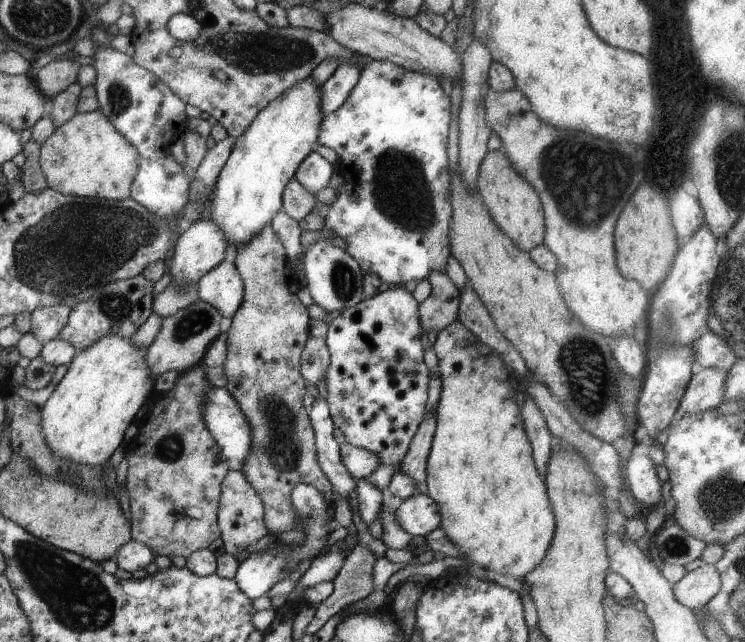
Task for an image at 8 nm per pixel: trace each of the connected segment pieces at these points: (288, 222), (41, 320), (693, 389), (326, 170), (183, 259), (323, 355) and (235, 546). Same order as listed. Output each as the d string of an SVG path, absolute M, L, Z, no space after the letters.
M281 210L275 212L273 218L270 220L270 226L275 232L275 236L281 242L285 256L288 258L288 264L295 269L297 266L297 260L299 260L299 252L301 252L301 246L299 246L299 236L301 229L299 229L298 221L289 218L287 214Z
M63 304L43 306L30 312L30 329L37 342L45 344L57 337L57 332L67 320L70 309Z
M709 367L692 373L669 427L675 426L683 416L695 416L695 412L703 412L718 406L723 400L725 376L727 370Z
M312 150L303 158L292 176L309 194L317 194L319 190L328 186L329 179L335 168L321 157L315 150Z
M211 220L190 223L183 229L183 233L178 236L175 242L173 256L169 260L168 268L171 280L179 288L185 288L187 284L196 284L201 276L223 260L226 249L227 240L223 238L223 232Z
M310 334L299 355L299 370L305 384L315 386L324 380L330 352L325 344L325 337L313 337Z
M236 466L231 467L221 480L216 523L219 527L219 538L222 540L224 552L233 556L269 533L264 523L263 503Z

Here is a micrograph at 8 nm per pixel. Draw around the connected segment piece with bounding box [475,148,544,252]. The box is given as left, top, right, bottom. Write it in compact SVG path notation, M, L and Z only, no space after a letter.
M501 148L487 151L483 160L480 160L475 191L481 196L481 202L487 208L487 214L491 216L495 226L519 250L529 252L531 248L541 244L544 236L544 220L539 196L535 189L531 188L531 184L527 184L527 180L523 176L519 176L515 172L515 168L511 168L511 164Z

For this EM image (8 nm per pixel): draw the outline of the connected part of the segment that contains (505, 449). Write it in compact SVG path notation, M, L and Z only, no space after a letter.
M457 319L438 331L432 344L432 350L439 365L438 373L441 388L439 400L437 400L437 406L435 407L435 430L426 460L426 495L433 502L436 502L441 516L439 527L447 536L447 540L455 546L455 550L459 552L461 558L465 558L471 564L476 564L485 570L489 570L489 572L495 572L495 574L509 574L515 579L523 578L527 572L531 572L531 568L535 568L535 564L539 564L539 560L543 560L543 556L547 552L547 546L551 544L555 525L551 504L549 504L549 500L545 496L543 478L533 468L532 448L525 434L523 419L519 416L520 410L517 408L516 403L513 404L513 400L511 400L513 394L515 394L508 380L512 378L511 372L505 368L503 360L495 354L494 350L487 348L485 344L481 344Z

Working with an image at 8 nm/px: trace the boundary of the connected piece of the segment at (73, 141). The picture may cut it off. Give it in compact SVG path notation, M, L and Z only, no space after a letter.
M98 109L76 112L41 143L39 166L47 187L59 194L120 201L131 196L130 186L137 172L137 150L113 128Z

